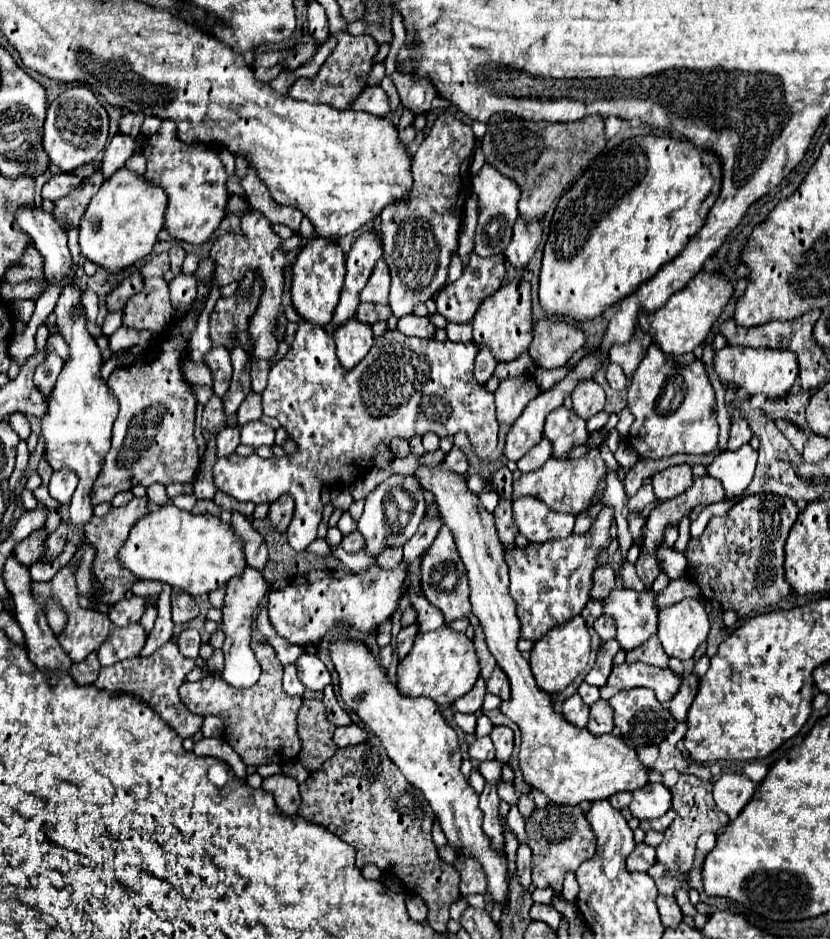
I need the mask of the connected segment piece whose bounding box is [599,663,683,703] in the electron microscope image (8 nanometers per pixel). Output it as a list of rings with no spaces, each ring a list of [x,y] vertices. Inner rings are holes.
[[[645,663],[615,665],[607,683],[599,689],[603,699],[613,697],[617,691],[633,687],[649,687],[655,691],[661,703],[671,701],[683,683],[683,675],[677,675],[669,667],[649,667]]]

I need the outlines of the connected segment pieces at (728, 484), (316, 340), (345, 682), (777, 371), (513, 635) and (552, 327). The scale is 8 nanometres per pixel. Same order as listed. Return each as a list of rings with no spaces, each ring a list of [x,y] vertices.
[[[747,443],[737,451],[723,451],[715,457],[715,461],[707,467],[707,473],[723,483],[727,497],[739,497],[753,479],[755,463],[757,451]]]
[[[301,321],[287,355],[271,367],[269,381],[263,391],[263,415],[275,417],[285,427],[287,435],[295,441],[297,451],[293,455],[269,459],[259,455],[239,457],[235,453],[229,457],[219,457],[213,467],[213,483],[219,491],[233,495],[239,501],[253,501],[255,505],[269,505],[281,495],[291,495],[295,501],[295,513],[287,529],[287,539],[295,551],[303,551],[313,539],[317,539],[323,513],[321,491],[333,485],[353,485],[363,475],[363,471],[371,467],[381,445],[389,447],[393,439],[411,441],[413,435],[435,433],[435,423],[445,423],[441,433],[455,435],[457,431],[465,431],[473,451],[481,459],[487,459],[493,453],[497,447],[495,405],[493,395],[473,379],[475,357],[477,347],[473,341],[453,343],[449,339],[419,339],[407,337],[397,329],[387,329],[383,335],[375,337],[373,347],[359,365],[345,369],[337,361],[333,335],[319,325]]]
[[[339,641],[331,645],[331,659],[335,663],[335,669],[339,673],[339,691],[343,701],[347,703],[349,709],[353,709],[359,719],[367,725],[367,729],[371,729],[379,741],[383,743],[387,755],[391,757],[391,761],[401,769],[401,773],[407,777],[407,781],[421,789],[421,793],[425,795],[425,799],[429,801],[445,837],[447,843],[457,851],[463,853],[465,857],[473,857],[475,861],[481,863],[485,875],[487,875],[487,893],[489,899],[493,901],[493,905],[503,905],[503,909],[507,909],[507,901],[509,901],[509,865],[507,865],[507,853],[501,851],[497,853],[497,849],[493,849],[489,837],[485,837],[485,831],[481,829],[483,823],[483,813],[479,809],[479,795],[475,793],[475,789],[469,785],[469,781],[465,779],[465,775],[461,773],[461,751],[459,751],[459,741],[455,731],[447,725],[447,721],[443,719],[439,707],[427,699],[427,697],[403,697],[397,687],[393,683],[389,683],[385,669],[381,669],[381,665],[371,657],[369,649],[363,643],[355,643],[355,641]]]
[[[723,347],[713,355],[713,371],[729,385],[745,389],[749,395],[765,393],[769,399],[783,397],[797,379],[797,357],[785,349],[751,349],[751,347]]]
[[[421,465],[415,473],[421,477],[421,485],[435,495],[441,517],[453,533],[457,551],[469,573],[473,615],[483,625],[491,655],[511,681],[511,699],[503,701],[499,709],[521,729],[519,767],[523,779],[559,805],[579,805],[581,801],[607,799],[617,791],[635,791],[643,787],[647,783],[647,767],[639,763],[635,747],[629,747],[623,737],[611,733],[595,737],[587,729],[575,729],[563,719],[563,715],[555,713],[551,695],[537,687],[529,661],[523,659],[517,649],[519,619],[515,615],[515,601],[509,595],[505,549],[497,537],[493,513],[485,511],[477,495],[467,489],[465,477],[445,469],[443,465]]]
[[[539,321],[528,352],[539,367],[553,369],[565,365],[583,343],[585,335],[579,329],[567,323]]]

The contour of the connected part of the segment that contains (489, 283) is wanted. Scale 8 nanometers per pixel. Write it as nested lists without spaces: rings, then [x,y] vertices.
[[[471,253],[469,255],[469,263],[467,267],[463,269],[463,275],[445,285],[439,293],[437,293],[437,311],[447,319],[447,321],[453,321],[453,323],[469,323],[475,315],[475,311],[479,309],[481,301],[489,295],[493,295],[501,283],[503,283],[503,277],[505,277],[505,259],[503,255],[501,257],[477,257],[477,253]]]

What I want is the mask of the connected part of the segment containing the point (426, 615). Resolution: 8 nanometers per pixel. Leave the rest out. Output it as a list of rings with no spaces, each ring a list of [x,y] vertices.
[[[411,585],[405,591],[411,607],[417,611],[417,625],[419,625],[419,633],[427,633],[433,629],[439,629],[443,625],[443,615],[439,613],[437,607],[429,605],[429,601],[425,597],[421,597]]]

